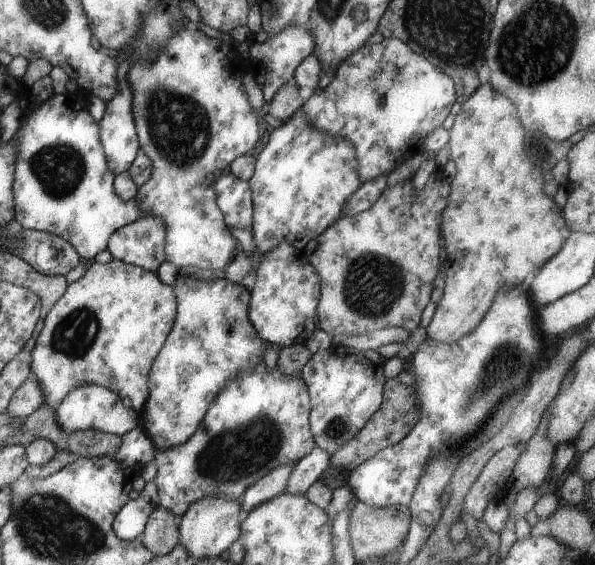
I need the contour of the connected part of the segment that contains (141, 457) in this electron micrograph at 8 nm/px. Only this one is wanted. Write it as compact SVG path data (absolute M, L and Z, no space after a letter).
M136 427L121 436L122 442L114 458L118 459L123 467L131 467L134 464L145 465L156 456L156 446L152 438L144 429Z

